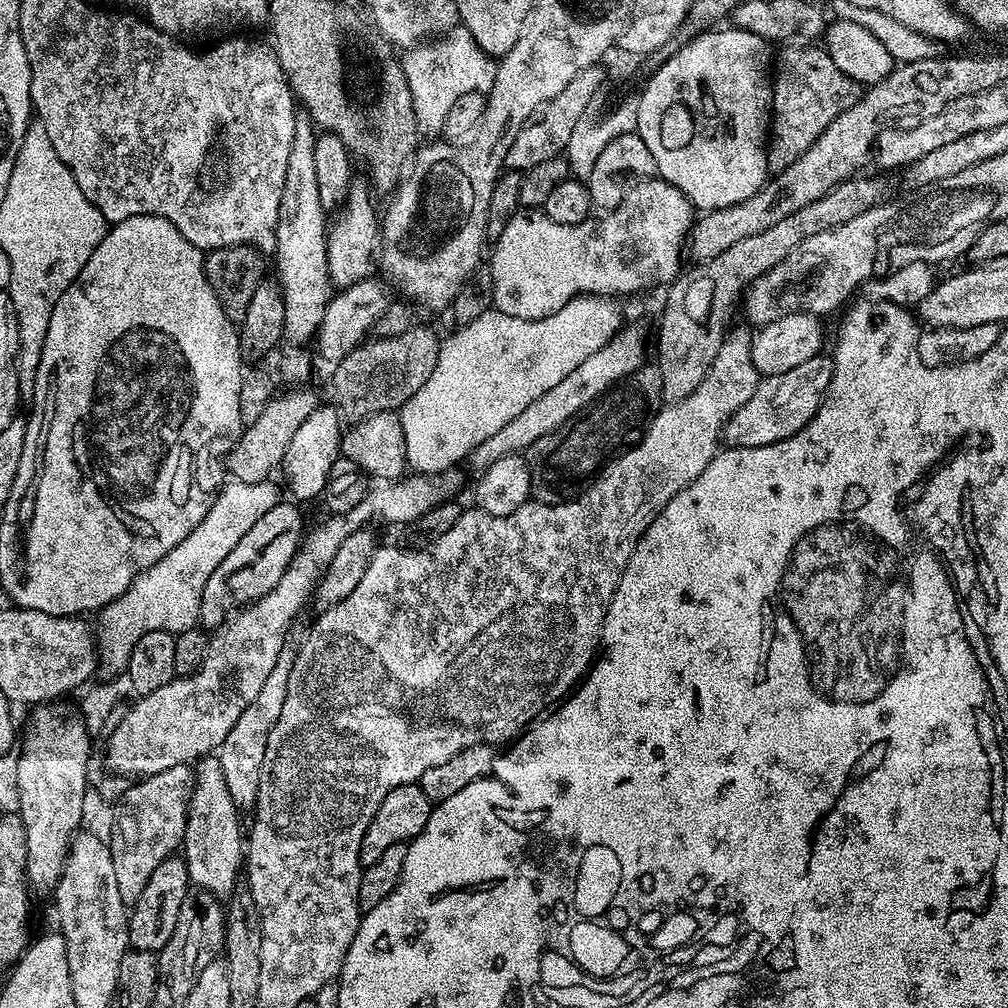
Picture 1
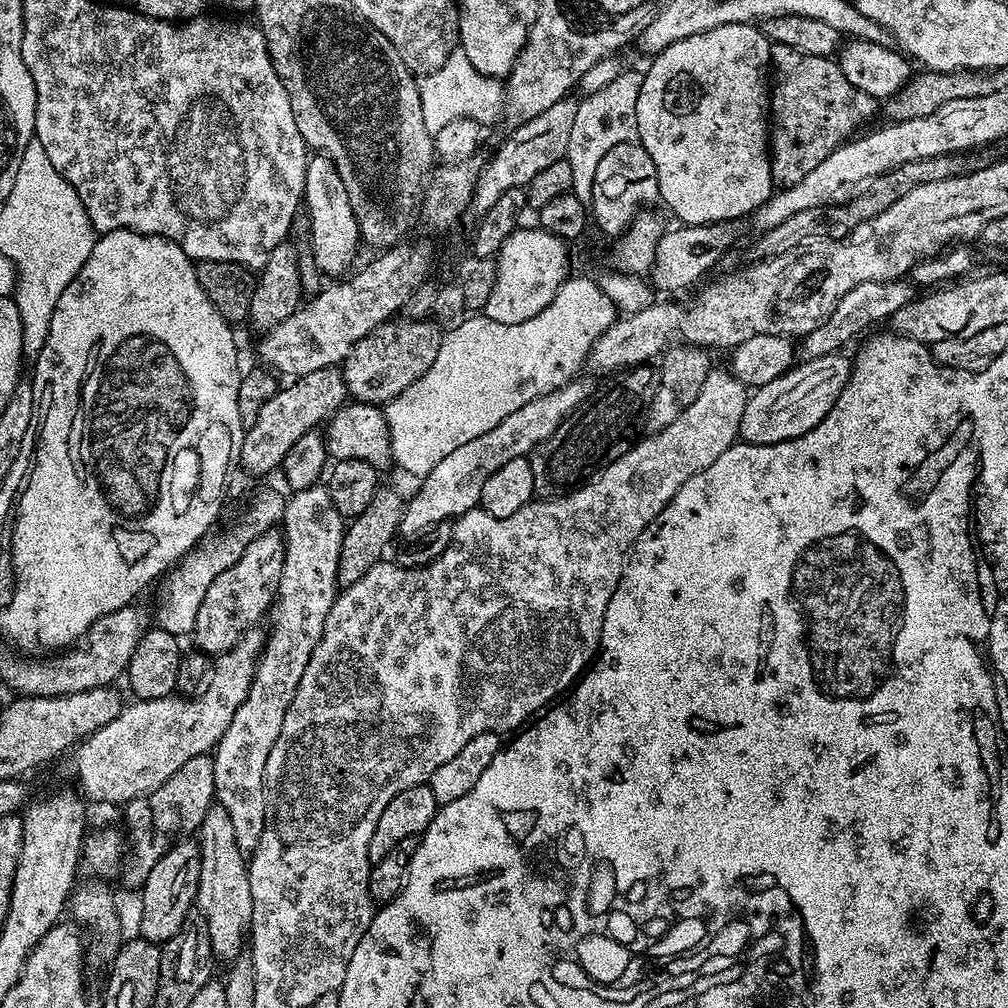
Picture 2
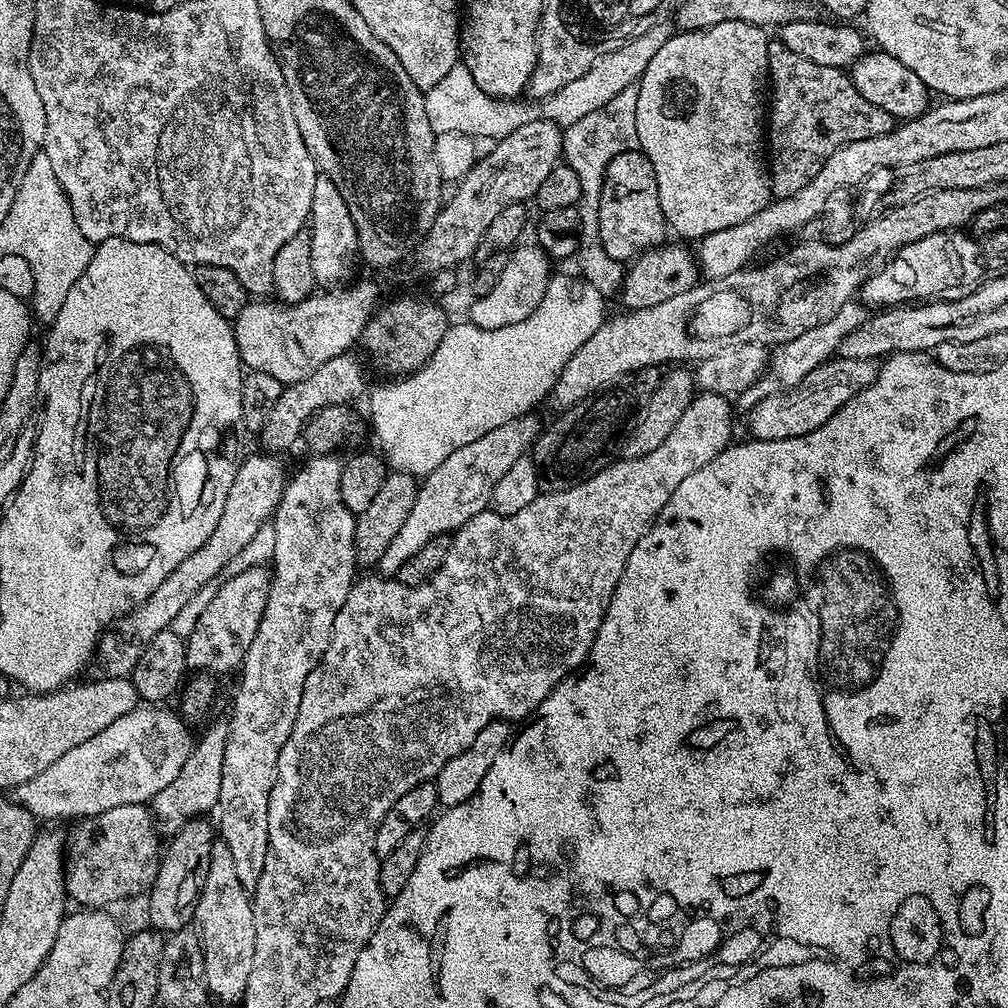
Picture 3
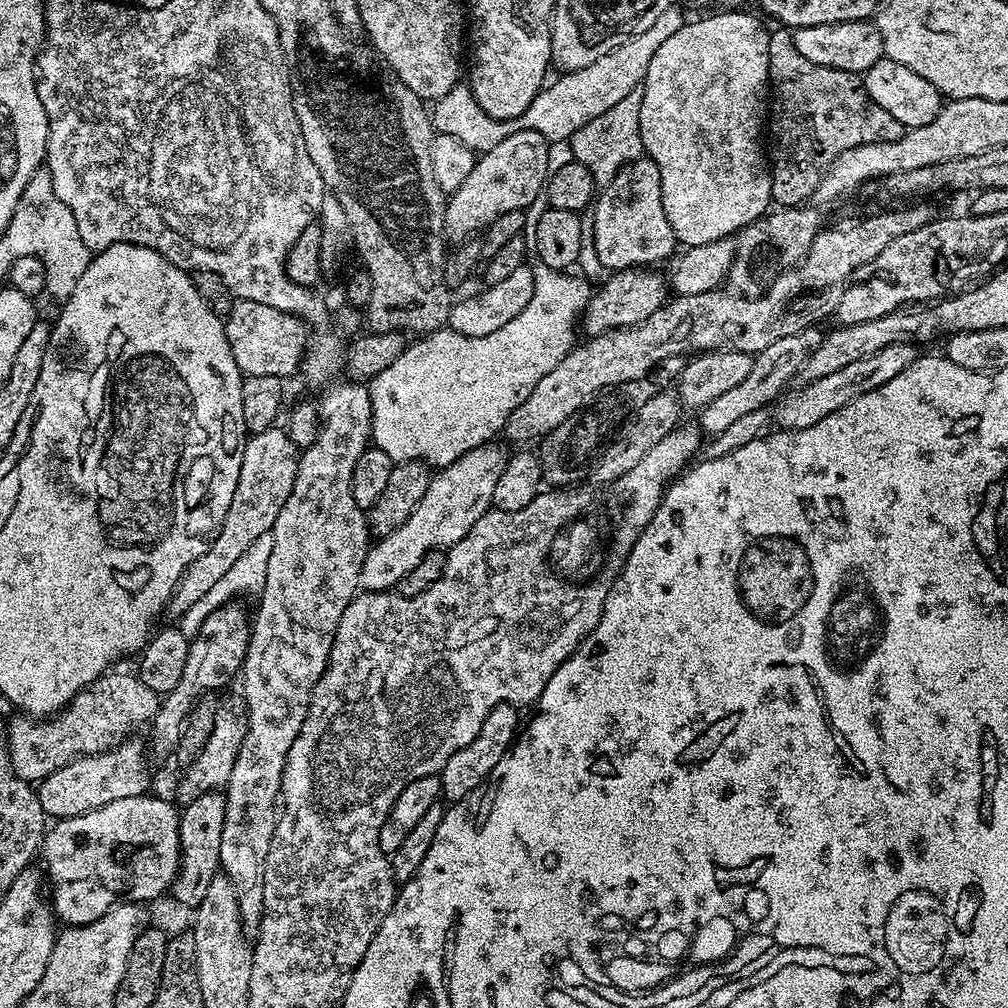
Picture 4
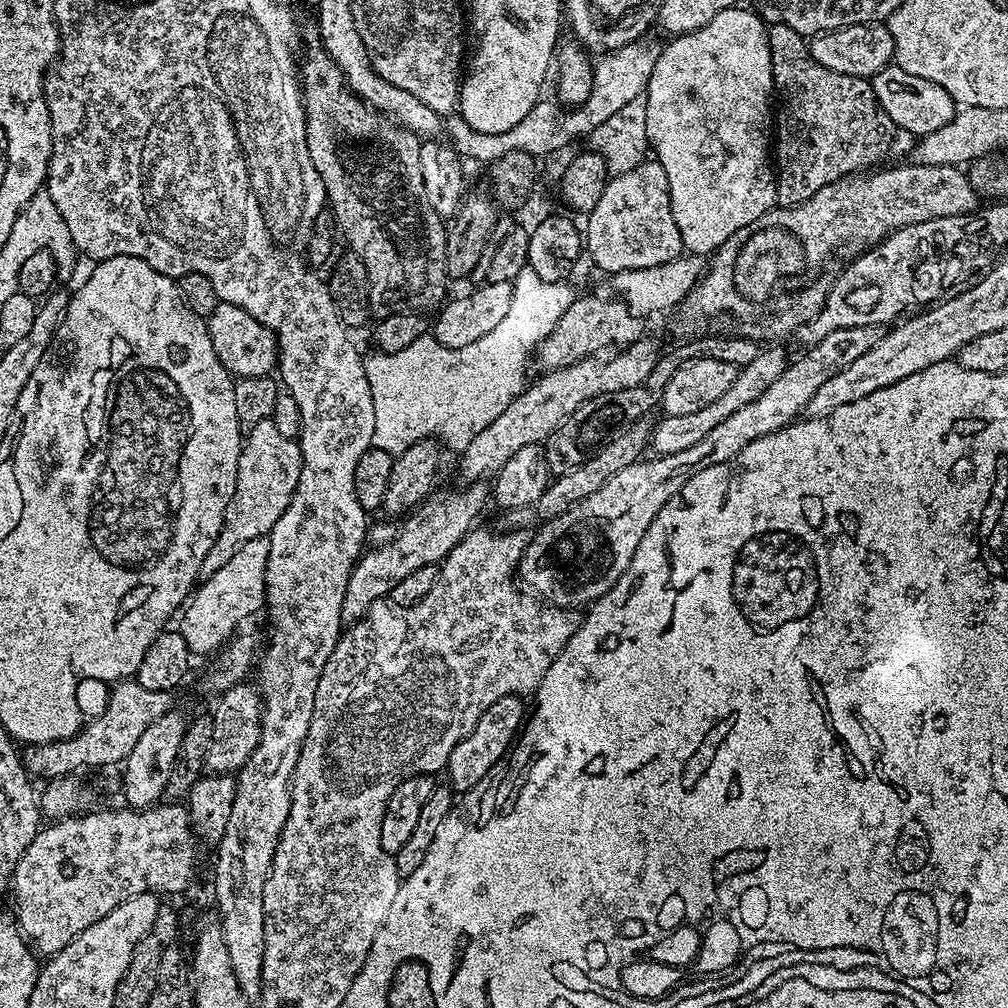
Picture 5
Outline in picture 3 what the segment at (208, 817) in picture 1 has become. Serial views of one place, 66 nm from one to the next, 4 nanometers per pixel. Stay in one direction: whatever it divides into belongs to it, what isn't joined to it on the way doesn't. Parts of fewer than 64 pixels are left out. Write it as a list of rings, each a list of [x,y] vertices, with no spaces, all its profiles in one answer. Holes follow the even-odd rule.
[[[219,838],[213,839],[210,850],[210,870],[206,870],[204,885],[196,903],[194,927],[200,934],[202,958],[204,959],[204,981],[209,997],[220,1004],[239,1005],[244,999],[244,991],[250,978],[250,966],[254,966],[254,910],[249,889],[238,882],[238,873],[234,867],[234,858],[230,855],[230,846]]]

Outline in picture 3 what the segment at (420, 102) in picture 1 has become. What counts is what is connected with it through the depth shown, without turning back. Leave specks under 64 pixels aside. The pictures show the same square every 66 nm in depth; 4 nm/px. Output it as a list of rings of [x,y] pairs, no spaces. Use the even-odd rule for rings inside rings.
[[[458,62],[438,82],[438,86],[427,89],[424,92],[426,102],[426,118],[430,118],[430,126],[436,134],[450,134],[451,132],[462,132],[473,138],[489,136],[489,141],[495,142],[514,134],[518,126],[522,126],[531,120],[541,119],[539,112],[532,104],[519,104],[519,99],[498,100],[495,96],[486,94],[478,82],[474,82],[474,74],[462,63]]]

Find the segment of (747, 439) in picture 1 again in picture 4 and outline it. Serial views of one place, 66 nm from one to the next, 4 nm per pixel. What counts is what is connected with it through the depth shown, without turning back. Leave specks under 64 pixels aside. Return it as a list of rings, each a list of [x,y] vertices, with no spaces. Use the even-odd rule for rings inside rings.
[[[912,342],[891,344],[882,350],[878,350],[878,354],[870,354],[870,358],[850,362],[850,366],[842,366],[842,370],[838,370],[834,374],[826,374],[826,378],[807,381],[802,386],[804,388],[798,392],[794,392],[790,396],[789,394],[785,395],[775,401],[775,427],[789,432],[806,430],[806,426],[814,426],[814,422],[822,422],[826,418],[826,414],[840,412],[842,406],[853,403],[856,397],[882,387],[886,382],[890,382],[890,378],[894,378],[894,374],[900,374],[902,370],[906,370],[906,366],[910,366],[910,362],[916,360],[918,355],[916,348],[917,345]]]

